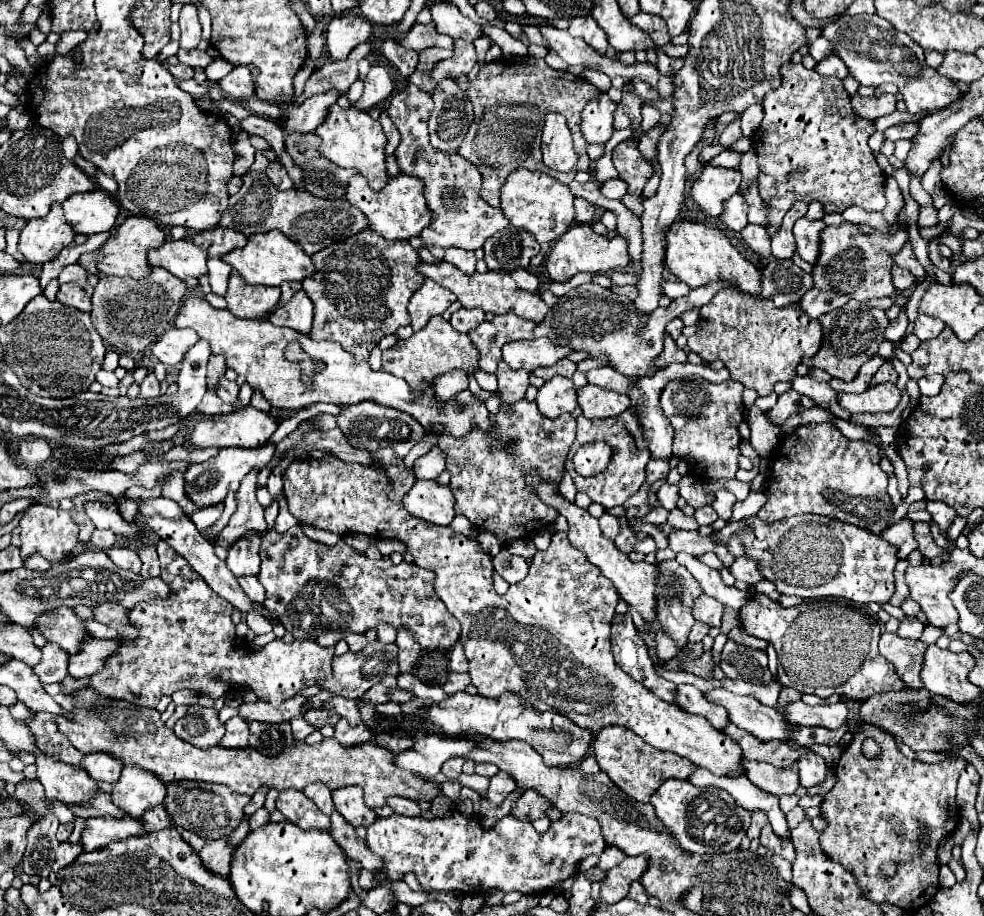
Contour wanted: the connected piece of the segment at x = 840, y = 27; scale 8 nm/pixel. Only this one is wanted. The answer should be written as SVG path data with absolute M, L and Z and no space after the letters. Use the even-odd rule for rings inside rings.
M846 13L838 21L828 23L822 31L822 37L826 37L834 45L834 53L846 63L850 75L860 85L878 87L882 83L894 83L902 93L902 99L910 113L918 113L918 111L934 113L944 107L950 107L952 103L964 97L966 89L962 89L960 83L954 83L952 79L938 75L932 67L928 67L920 45L914 43L906 33L896 31L880 15Z

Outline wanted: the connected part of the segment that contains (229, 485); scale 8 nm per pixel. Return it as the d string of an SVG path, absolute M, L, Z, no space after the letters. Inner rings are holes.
M276 443L274 445L266 445L266 447L260 447L260 449L222 449L214 459L206 461L206 463L198 463L198 465L190 465L188 471L184 473L184 479L186 479L186 495L188 499L196 505L196 507L210 507L210 505L216 505L220 501L224 501L224 497L230 493L230 491L238 491L238 485L242 481L242 477L254 469L254 465L260 465L258 469L270 465L278 465L278 461L272 461L272 455L276 451Z

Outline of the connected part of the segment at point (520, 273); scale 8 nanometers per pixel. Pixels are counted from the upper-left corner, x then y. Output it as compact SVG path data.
M523 268L514 270L511 276L516 279L518 288L522 290L535 292L539 288L539 279Z

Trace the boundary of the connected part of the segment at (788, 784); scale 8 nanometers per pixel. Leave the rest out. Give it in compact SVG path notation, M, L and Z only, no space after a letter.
M742 761L742 769L746 777L764 789L770 795L784 795L784 793L796 793L800 781L798 781L798 769L788 767L788 769L778 769L770 763L762 761Z

